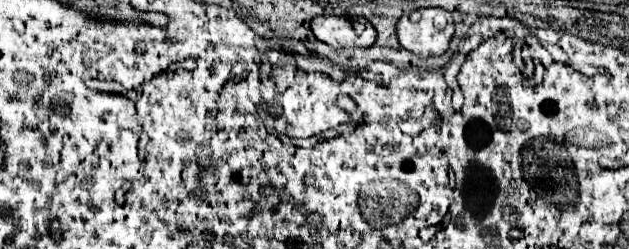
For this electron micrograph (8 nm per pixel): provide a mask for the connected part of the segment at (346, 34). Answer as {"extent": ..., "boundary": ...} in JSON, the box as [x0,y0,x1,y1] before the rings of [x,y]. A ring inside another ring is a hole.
{"extent":[311,17,377,49],"boundary":[[[315,17],[311,21],[311,31],[319,41],[335,49],[371,47],[377,37],[371,23],[367,23],[367,29],[363,35],[357,35],[349,17]]]}

